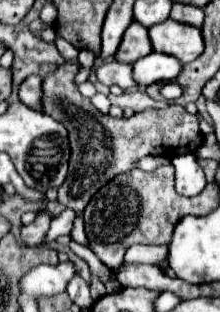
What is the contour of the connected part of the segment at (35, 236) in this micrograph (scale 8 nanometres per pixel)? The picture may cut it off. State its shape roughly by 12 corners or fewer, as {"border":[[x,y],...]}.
{"border":[[45,211],[21,229],[21,241],[31,247],[43,245],[49,231]]}

